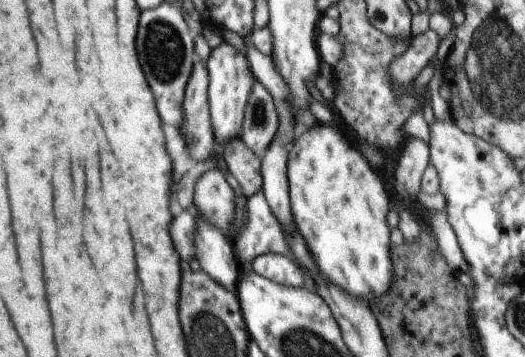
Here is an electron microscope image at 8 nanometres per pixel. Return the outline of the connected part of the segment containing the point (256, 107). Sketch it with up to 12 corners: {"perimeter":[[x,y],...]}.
{"perimeter":[[256,80],[241,141],[259,159],[278,128],[271,94]]}

